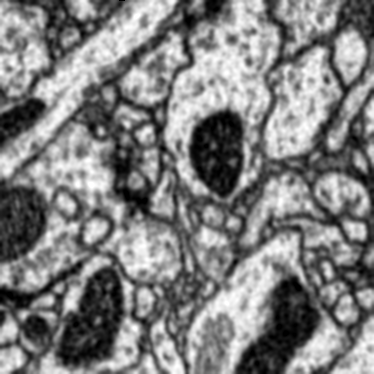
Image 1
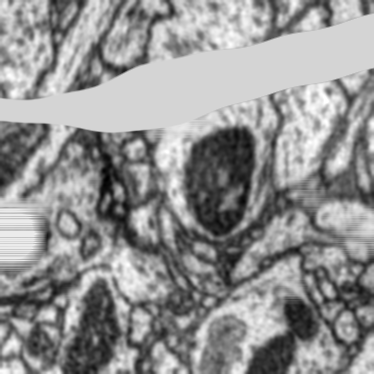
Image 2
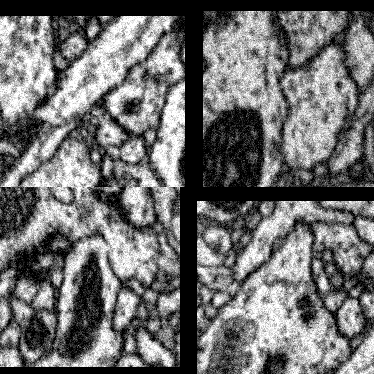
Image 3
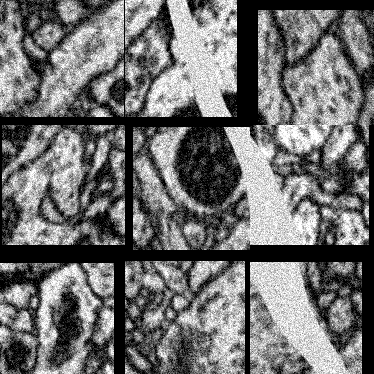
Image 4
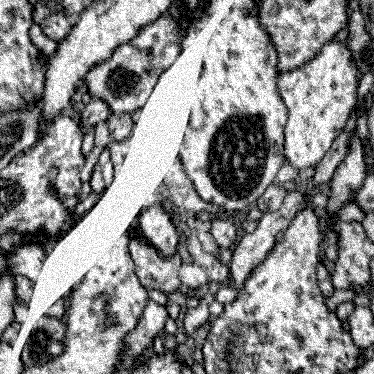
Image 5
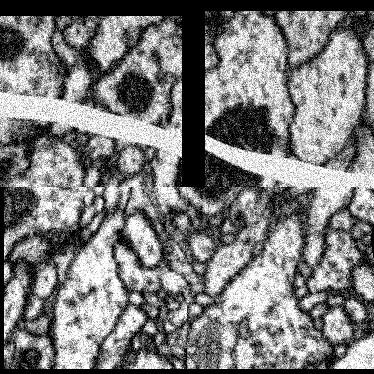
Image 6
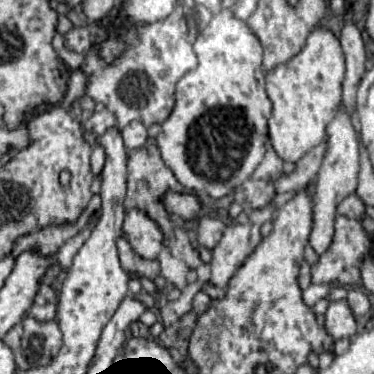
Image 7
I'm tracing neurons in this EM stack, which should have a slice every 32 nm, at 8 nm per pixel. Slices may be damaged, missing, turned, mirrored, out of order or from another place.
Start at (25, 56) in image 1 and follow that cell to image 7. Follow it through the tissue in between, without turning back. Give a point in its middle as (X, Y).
(12, 34)

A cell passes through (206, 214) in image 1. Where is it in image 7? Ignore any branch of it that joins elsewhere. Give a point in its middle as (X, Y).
(210, 230)

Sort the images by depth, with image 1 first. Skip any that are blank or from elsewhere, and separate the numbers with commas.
1, 2, 3, 4, 5, 6, 7

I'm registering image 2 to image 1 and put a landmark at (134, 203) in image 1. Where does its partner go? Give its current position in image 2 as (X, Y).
(121, 216)

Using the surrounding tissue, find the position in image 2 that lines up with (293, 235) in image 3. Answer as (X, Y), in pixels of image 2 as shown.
(283, 255)

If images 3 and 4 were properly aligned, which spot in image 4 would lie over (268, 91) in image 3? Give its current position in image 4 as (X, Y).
(269, 91)

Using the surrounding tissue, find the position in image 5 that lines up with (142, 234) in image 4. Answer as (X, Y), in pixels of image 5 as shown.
(167, 234)

